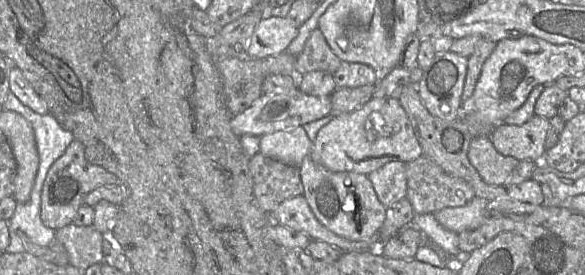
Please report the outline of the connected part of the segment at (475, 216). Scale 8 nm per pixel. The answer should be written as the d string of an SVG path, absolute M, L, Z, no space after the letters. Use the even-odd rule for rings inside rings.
M475 197L464 206L444 208L433 214L439 224L453 232L475 230L490 218L486 209L488 202L486 199Z

